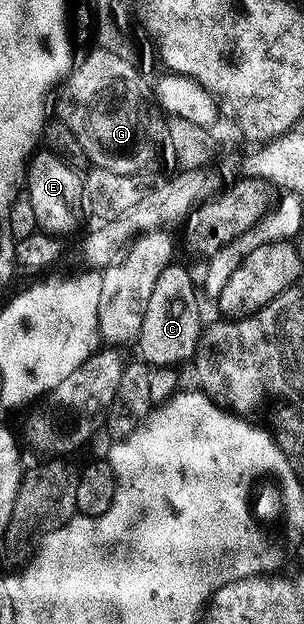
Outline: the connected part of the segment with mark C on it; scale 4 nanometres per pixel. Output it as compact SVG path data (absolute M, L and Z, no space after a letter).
M176 265L165 267L153 285L153 291L145 305L144 320L141 321L141 329L137 340L139 347L138 358L151 367L174 368L177 363L183 363L195 354L195 346L199 343L201 334L201 322L199 323L199 311L195 308L195 283L187 271L182 271Z

